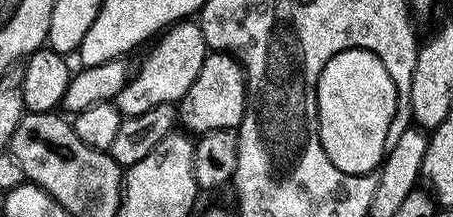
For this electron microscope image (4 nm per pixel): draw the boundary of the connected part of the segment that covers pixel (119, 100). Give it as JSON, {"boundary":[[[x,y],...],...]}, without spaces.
{"boundary":[[[195,21],[174,24],[158,36],[157,42],[159,44],[148,53],[147,60],[137,67],[125,89],[121,89],[121,93],[113,101],[124,117],[145,113],[145,109],[153,109],[153,105],[178,104],[185,93],[189,93],[189,85],[197,81],[197,73],[201,73],[201,65],[209,54],[205,37]]]}

